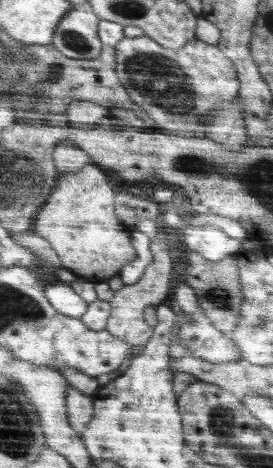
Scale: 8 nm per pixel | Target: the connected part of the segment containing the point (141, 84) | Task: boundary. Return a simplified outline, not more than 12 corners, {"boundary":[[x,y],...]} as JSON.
{"boundary":[[199,38],[114,47],[116,72],[156,129],[196,123],[240,90],[237,68]]}

